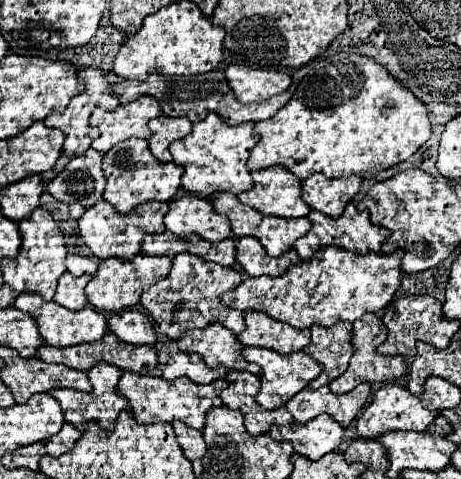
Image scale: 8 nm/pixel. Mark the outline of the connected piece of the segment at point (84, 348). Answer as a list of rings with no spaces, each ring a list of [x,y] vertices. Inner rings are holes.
[[[107,334],[103,340],[99,342],[91,342],[91,344],[77,344],[71,348],[53,348],[53,346],[41,346],[39,354],[37,354],[43,362],[53,362],[53,364],[63,364],[69,366],[73,370],[91,370],[95,364],[99,362],[107,362],[113,364],[121,370],[129,370],[135,374],[149,374],[159,362],[157,362],[157,354],[151,346],[133,346],[127,342],[121,342],[117,336]]]

